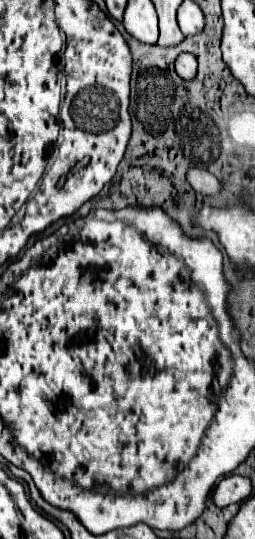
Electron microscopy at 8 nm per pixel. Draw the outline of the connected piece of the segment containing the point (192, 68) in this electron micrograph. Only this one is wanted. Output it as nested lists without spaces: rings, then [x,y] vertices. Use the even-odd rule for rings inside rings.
[[[181,54],[175,60],[175,72],[183,78],[183,80],[193,80],[197,76],[197,60],[193,54]]]

